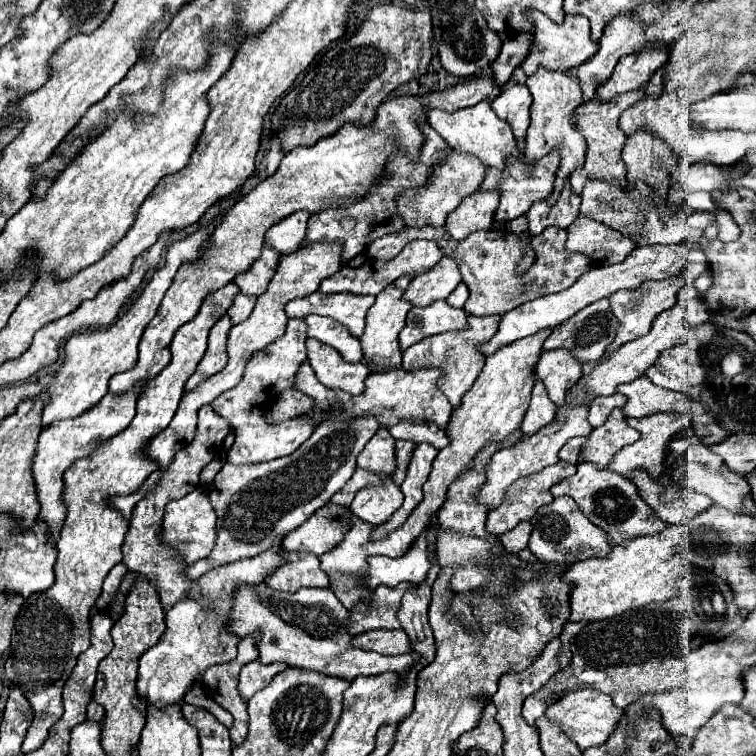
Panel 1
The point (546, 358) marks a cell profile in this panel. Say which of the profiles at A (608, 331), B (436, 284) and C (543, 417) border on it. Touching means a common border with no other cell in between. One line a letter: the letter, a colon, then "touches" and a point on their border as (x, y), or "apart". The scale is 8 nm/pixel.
A: touches (568, 349)
B: apart
C: touches (545, 388)

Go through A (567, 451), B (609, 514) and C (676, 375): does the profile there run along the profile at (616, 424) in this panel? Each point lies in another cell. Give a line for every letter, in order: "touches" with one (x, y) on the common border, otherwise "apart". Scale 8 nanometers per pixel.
A: touches (581, 449)
B: touches (593, 462)
C: apart

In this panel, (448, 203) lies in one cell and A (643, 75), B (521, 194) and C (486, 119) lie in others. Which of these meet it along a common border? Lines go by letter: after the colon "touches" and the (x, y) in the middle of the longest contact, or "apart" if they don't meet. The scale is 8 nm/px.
A: apart
B: touches (483, 177)
C: touches (470, 153)

